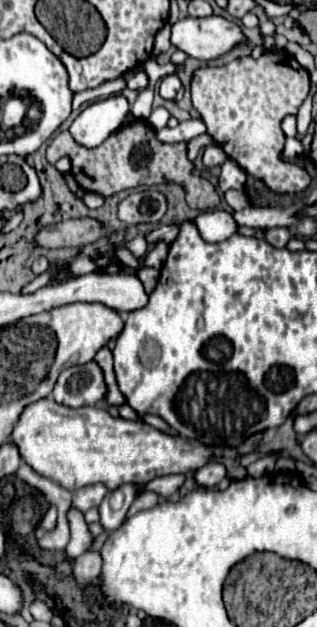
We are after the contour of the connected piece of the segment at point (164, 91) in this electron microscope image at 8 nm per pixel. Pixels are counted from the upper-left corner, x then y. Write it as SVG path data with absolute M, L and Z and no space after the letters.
M167 75L167 77L163 77L161 83L159 83L159 93L161 93L163 99L175 99L179 87L181 87L179 77L177 77L177 75Z

